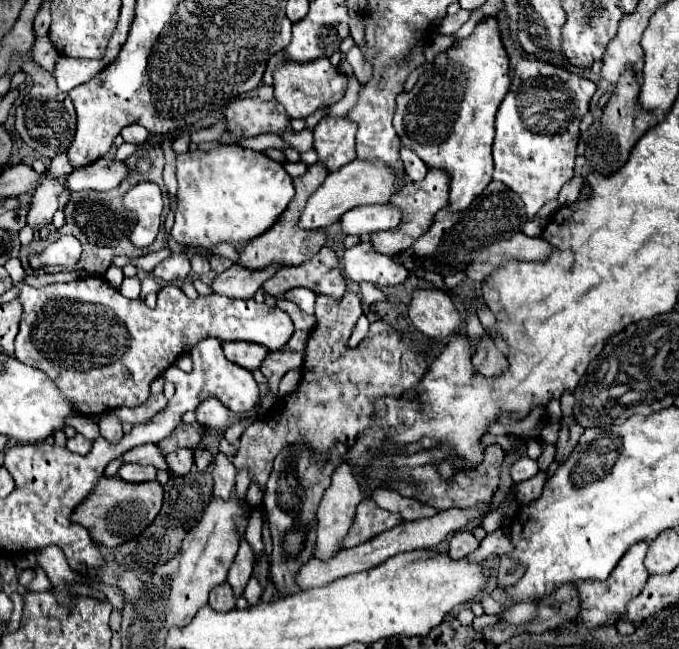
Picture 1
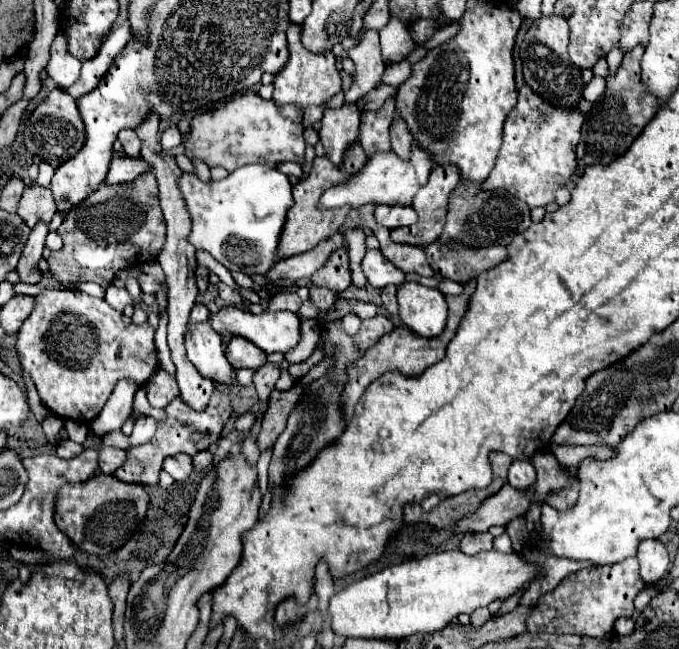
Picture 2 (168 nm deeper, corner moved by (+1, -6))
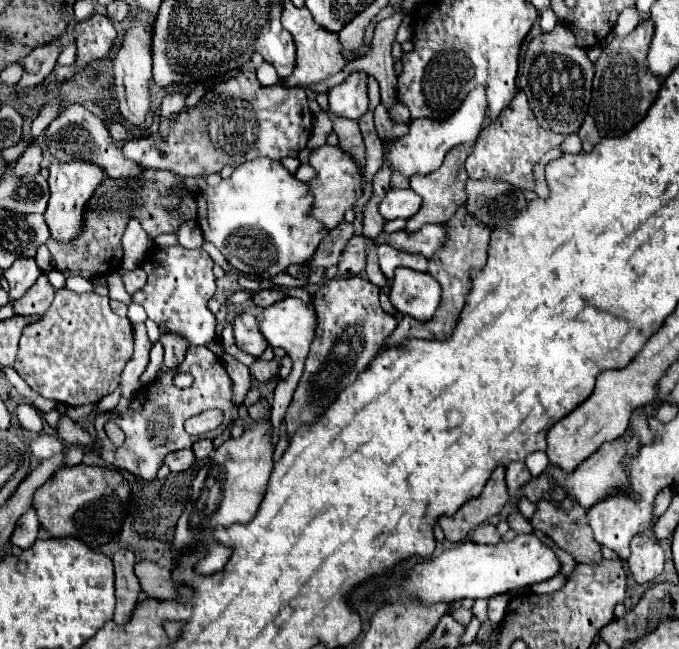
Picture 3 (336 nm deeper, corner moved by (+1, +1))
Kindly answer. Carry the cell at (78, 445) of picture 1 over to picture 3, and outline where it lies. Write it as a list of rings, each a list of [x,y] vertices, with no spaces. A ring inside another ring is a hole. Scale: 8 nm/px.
[[[41,433],[35,441],[31,441],[31,453],[35,457],[39,457],[39,459],[49,459],[49,457],[53,457],[57,453],[63,453],[63,449],[65,449],[63,441],[59,437],[55,437],[55,435]]]

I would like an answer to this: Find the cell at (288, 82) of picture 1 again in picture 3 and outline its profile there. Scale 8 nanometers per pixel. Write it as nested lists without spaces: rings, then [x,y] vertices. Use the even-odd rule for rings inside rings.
[[[285,1],[281,21],[283,21],[283,27],[293,35],[293,41],[295,41],[295,47],[297,47],[295,69],[287,79],[283,79],[283,83],[287,87],[311,87],[315,83],[321,83],[321,81],[337,75],[343,69],[343,65],[347,61],[341,57],[341,45],[337,41],[337,35],[321,29],[313,21],[313,15],[309,13],[309,9],[305,9],[305,7],[297,9],[291,1]]]

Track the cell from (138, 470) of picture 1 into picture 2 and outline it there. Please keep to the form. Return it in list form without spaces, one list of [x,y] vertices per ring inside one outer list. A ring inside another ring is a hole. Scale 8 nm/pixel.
[[[215,388],[213,390],[213,396],[209,400],[209,406],[203,410],[203,412],[195,412],[193,408],[189,408],[185,404],[185,400],[181,400],[181,396],[177,396],[177,400],[173,400],[171,404],[165,406],[165,418],[157,422],[157,432],[155,436],[147,442],[147,444],[141,444],[141,446],[133,446],[133,448],[127,448],[127,460],[123,462],[121,468],[117,468],[113,472],[115,478],[123,480],[123,482],[135,482],[135,484],[157,484],[159,482],[159,472],[161,472],[161,464],[167,456],[173,456],[175,450],[181,450],[185,448],[187,454],[195,454],[191,448],[209,448],[211,444],[215,444],[215,440],[221,436],[223,432],[223,426],[225,422],[229,420],[233,412],[233,404],[229,400],[229,396]],[[193,432],[209,432],[209,438],[205,438],[203,442],[191,442],[189,436]]]

